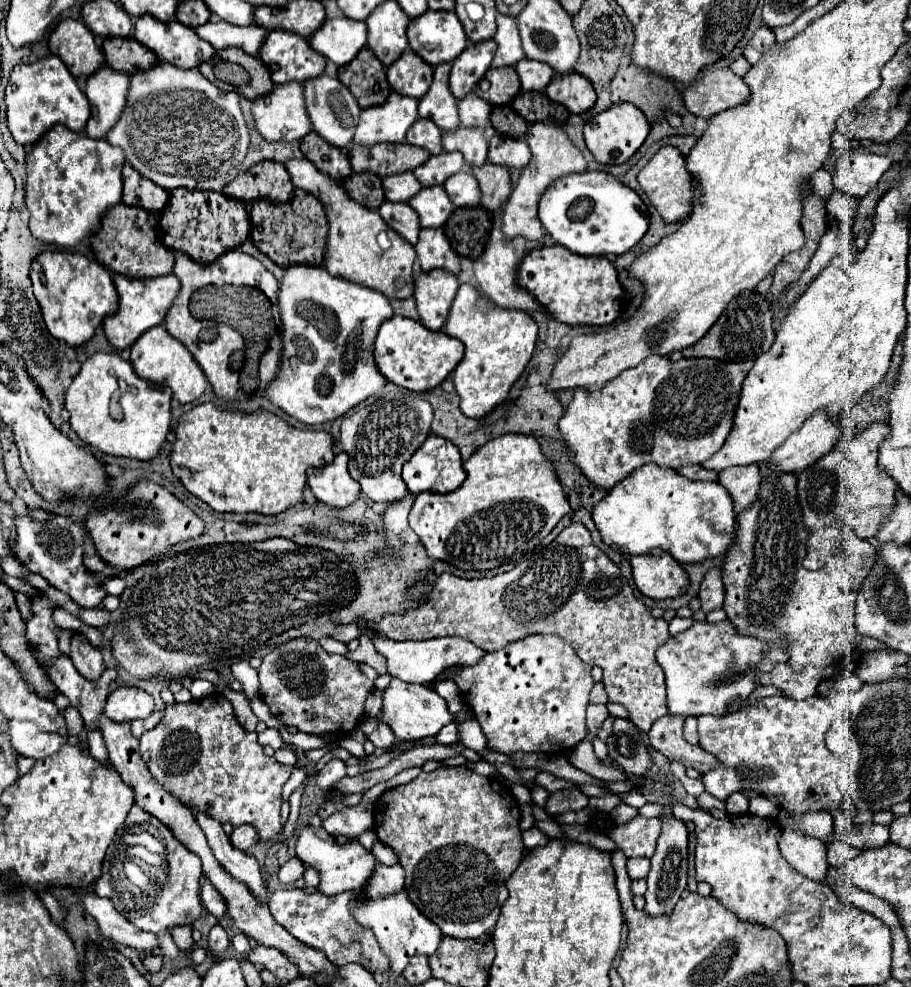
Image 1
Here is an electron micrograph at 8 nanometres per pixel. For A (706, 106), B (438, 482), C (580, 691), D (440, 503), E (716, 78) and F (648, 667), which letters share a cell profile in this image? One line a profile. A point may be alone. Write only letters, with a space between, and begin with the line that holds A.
A E
B
C
D
F

